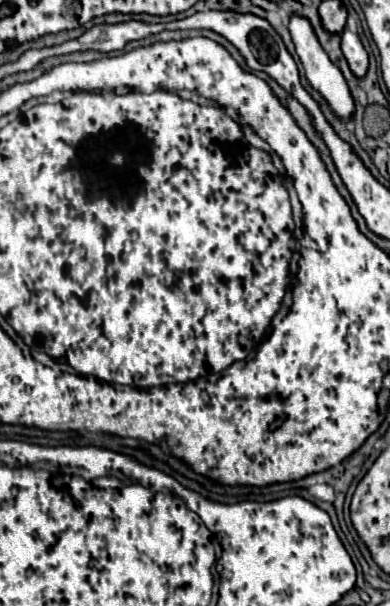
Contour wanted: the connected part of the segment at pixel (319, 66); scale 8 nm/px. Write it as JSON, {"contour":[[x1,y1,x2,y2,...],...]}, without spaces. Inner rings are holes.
{"contour":[[290,16,290,22,288,22,288,30,290,30,290,36,292,36,292,42,296,46,296,54,300,56,302,64,304,64,304,70,306,70,306,78,308,82,312,84,312,88,316,88,324,98,326,102,330,104,330,108,336,112,336,116,340,118,350,118,354,114,354,100,350,96,350,90,348,90,348,84,340,72,340,68,326,56,326,50,320,46,316,34,314,34,314,28,312,24,304,18,304,16]]}

